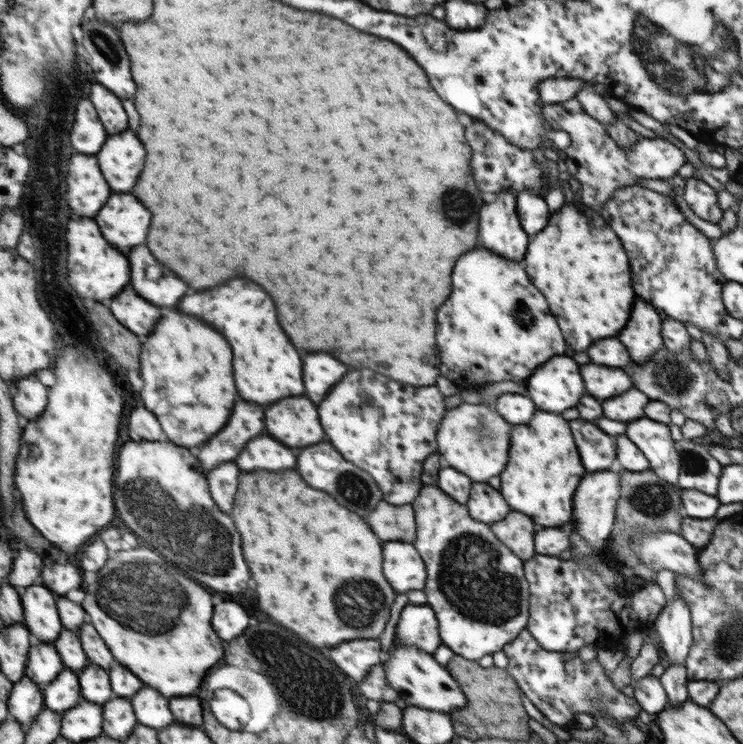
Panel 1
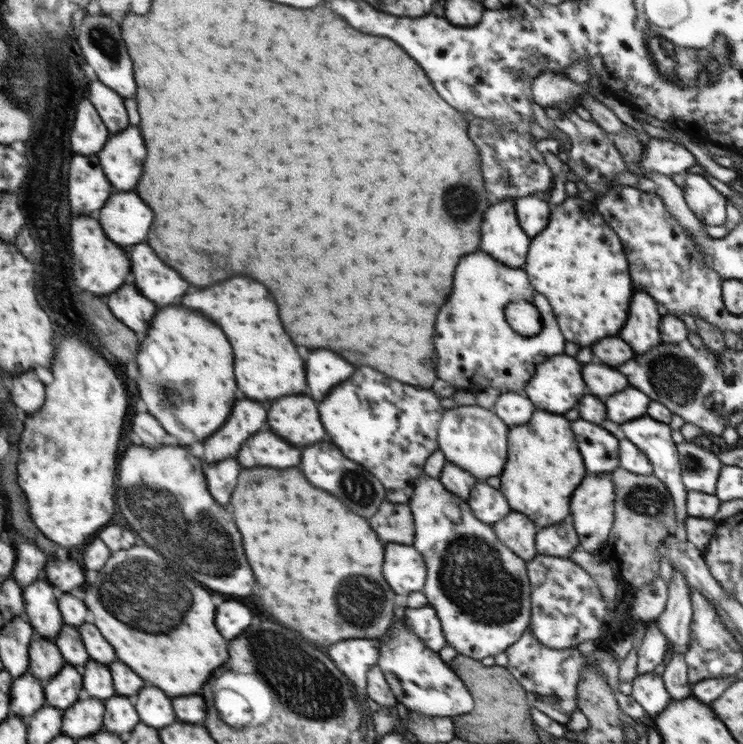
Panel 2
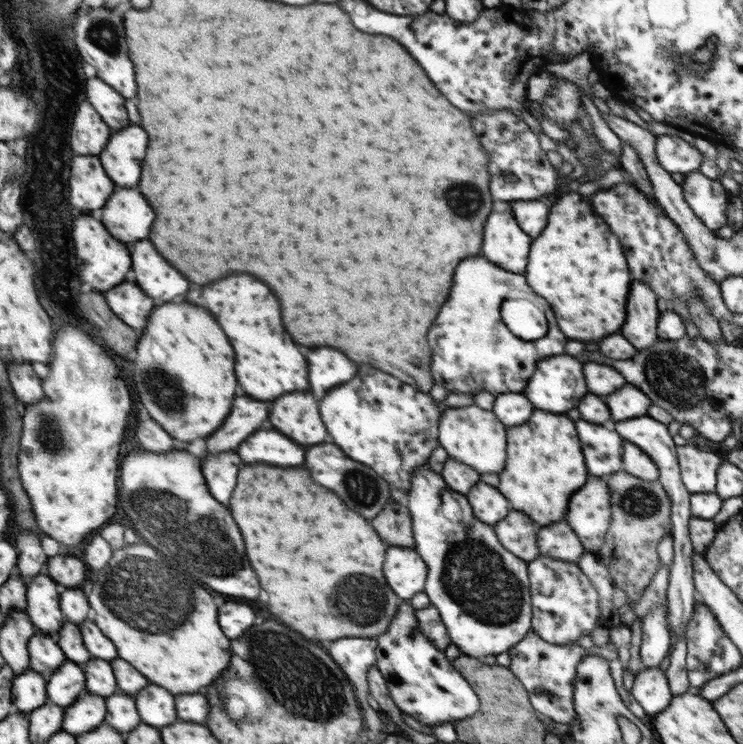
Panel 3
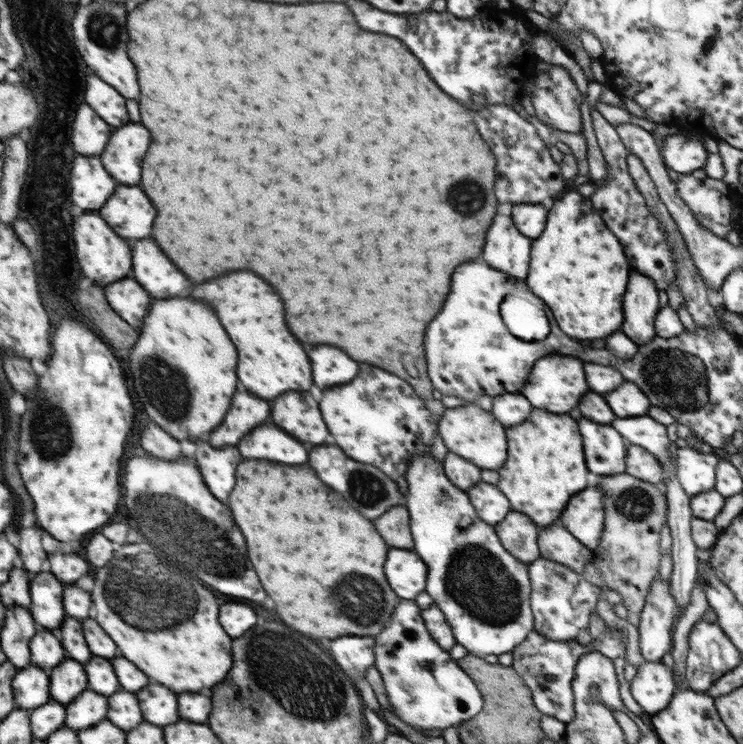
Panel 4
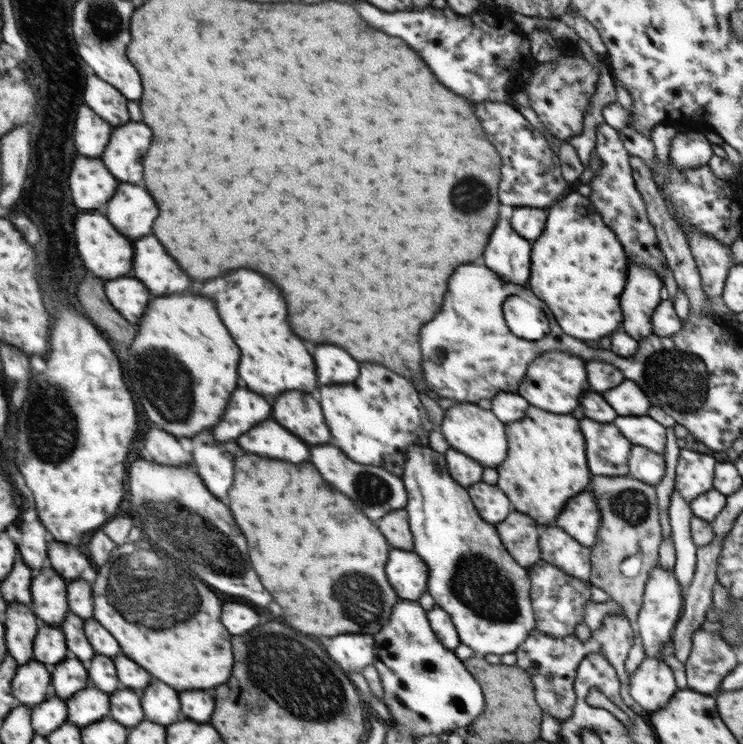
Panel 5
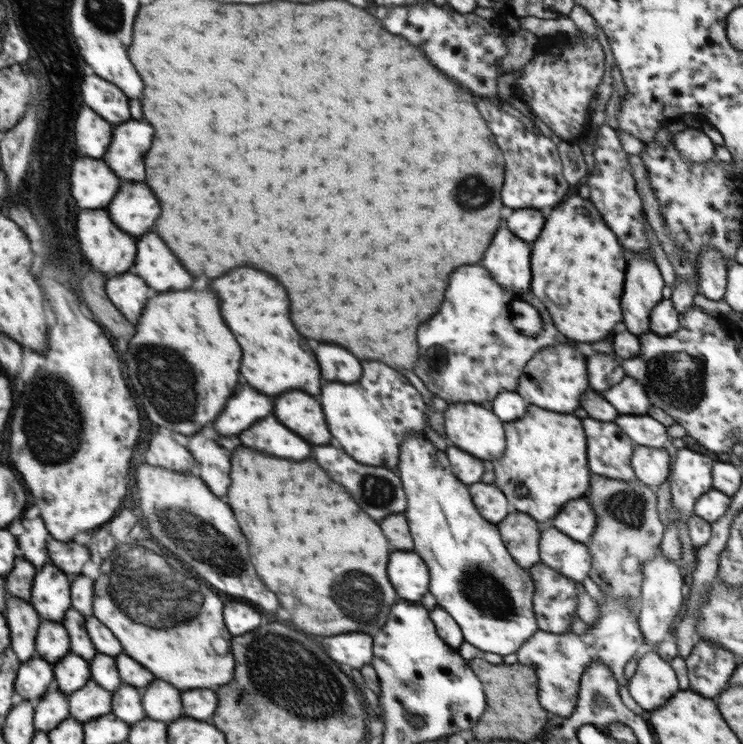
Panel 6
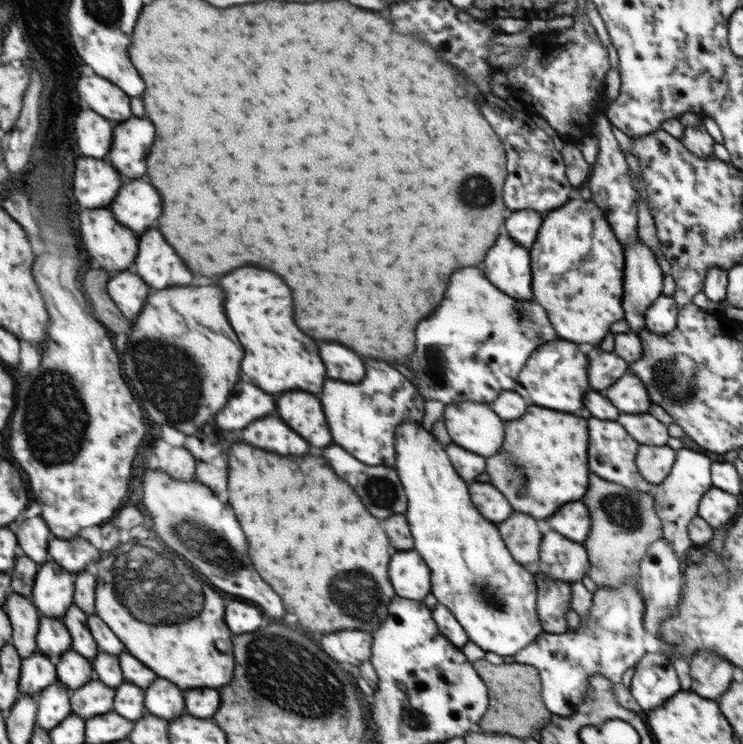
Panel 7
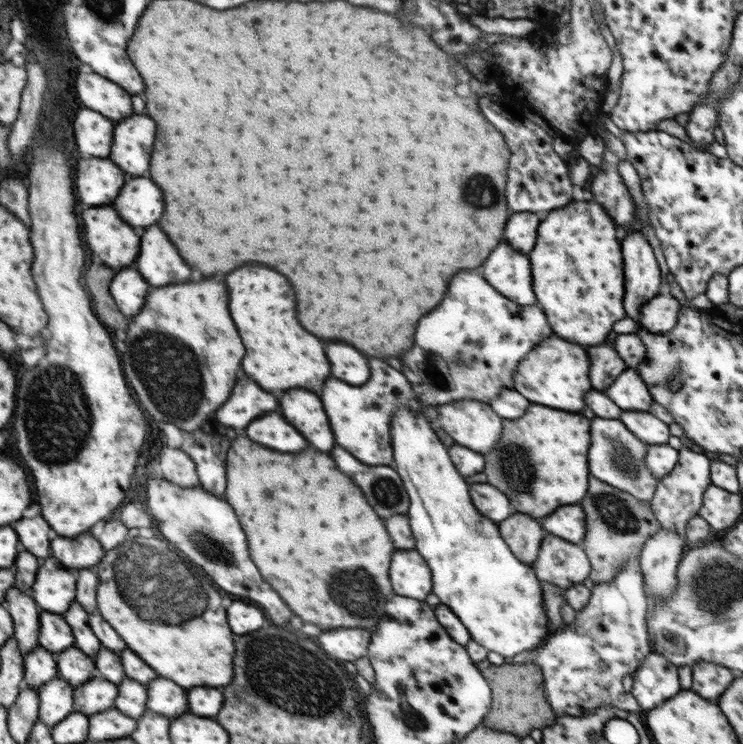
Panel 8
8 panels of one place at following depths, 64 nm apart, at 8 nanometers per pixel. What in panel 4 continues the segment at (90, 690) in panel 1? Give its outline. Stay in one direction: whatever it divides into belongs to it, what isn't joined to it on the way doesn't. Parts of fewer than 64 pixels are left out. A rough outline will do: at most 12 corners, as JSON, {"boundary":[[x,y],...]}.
{"boundary":[[94,656],[89,688],[112,697],[124,690],[112,659]]}

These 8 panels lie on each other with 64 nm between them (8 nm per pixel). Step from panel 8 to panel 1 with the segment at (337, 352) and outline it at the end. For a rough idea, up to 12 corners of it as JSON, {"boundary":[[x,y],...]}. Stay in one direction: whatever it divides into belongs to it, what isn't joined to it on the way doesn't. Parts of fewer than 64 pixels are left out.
{"boundary":[[330,354],[304,358],[306,396],[318,404],[346,366]]}

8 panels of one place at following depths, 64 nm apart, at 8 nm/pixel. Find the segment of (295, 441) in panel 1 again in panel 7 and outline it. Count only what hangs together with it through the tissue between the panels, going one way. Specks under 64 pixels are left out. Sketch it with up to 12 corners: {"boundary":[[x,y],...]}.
{"boundary":[[286,392],[278,416],[306,442],[332,444],[316,396]]}

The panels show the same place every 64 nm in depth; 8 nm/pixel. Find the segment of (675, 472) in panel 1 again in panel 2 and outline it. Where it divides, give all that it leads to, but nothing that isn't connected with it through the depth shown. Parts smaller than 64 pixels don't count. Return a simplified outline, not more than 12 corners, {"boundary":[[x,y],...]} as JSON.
{"boundary":[[646,415],[620,426],[676,504],[684,538],[688,490],[670,427]]}

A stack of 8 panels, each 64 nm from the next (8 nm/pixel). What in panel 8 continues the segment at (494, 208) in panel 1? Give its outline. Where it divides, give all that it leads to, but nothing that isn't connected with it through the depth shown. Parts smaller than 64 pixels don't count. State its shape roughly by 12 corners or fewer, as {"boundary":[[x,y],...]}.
{"boundary":[[508,242],[482,272],[508,299],[536,302],[530,260]]}

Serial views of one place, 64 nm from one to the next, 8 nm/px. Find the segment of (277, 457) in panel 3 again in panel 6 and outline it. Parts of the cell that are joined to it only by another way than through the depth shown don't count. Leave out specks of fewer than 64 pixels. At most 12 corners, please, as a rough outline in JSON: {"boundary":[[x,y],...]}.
{"boundary":[[274,416],[244,432],[252,450],[304,460],[312,450]]}

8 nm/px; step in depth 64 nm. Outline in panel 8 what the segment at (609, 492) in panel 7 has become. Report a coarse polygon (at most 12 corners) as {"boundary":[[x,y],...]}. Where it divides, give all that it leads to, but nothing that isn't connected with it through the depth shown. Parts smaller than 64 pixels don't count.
{"boundary":[[594,476],[580,545],[612,582],[662,527],[650,502]]}

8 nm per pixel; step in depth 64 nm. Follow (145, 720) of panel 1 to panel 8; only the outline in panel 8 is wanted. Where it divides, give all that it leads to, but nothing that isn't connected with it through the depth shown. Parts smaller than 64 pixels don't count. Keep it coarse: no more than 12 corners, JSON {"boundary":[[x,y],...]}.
{"boundary":[[172,680],[147,685],[146,706],[176,718],[188,710],[186,690]]}

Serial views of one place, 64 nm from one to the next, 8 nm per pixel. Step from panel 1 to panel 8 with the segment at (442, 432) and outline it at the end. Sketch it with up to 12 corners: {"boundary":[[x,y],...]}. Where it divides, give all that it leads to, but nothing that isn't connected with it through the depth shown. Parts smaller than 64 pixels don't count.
{"boundary":[[489,403],[438,405],[437,424],[456,444],[486,455],[503,420]]}

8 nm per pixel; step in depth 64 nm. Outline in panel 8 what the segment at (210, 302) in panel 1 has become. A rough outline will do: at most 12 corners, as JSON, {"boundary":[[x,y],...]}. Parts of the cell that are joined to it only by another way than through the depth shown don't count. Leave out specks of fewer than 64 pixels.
{"boundary":[[226,276],[242,370],[268,392],[322,392],[330,362],[288,280]]}

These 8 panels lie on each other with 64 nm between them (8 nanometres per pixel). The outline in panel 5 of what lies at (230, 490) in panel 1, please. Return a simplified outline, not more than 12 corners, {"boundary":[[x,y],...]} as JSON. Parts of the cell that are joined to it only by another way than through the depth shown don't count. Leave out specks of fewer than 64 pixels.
{"boundary":[[210,430],[192,438],[194,469],[224,504],[238,444],[216,446]]}

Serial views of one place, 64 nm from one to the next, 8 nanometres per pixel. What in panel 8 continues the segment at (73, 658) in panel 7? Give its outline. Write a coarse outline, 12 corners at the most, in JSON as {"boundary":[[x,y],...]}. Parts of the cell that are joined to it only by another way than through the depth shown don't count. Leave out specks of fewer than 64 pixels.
{"boundary":[[76,646],[57,657],[76,688],[99,676],[96,660]]}

